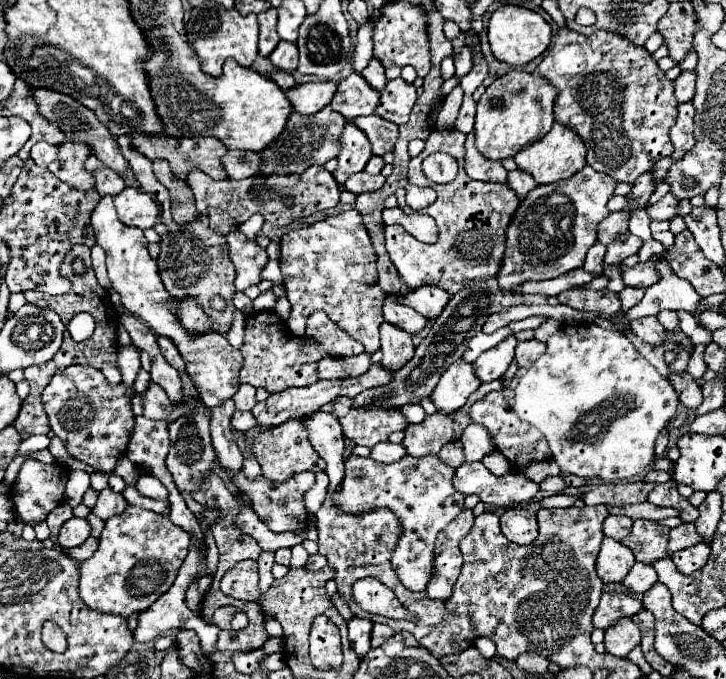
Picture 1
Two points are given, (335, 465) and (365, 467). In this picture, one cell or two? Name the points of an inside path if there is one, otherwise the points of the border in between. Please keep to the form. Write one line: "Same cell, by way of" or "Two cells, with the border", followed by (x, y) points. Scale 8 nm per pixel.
Two cells, with the border (330, 493), (340, 486), (341, 480), (344, 478), (345, 459)

